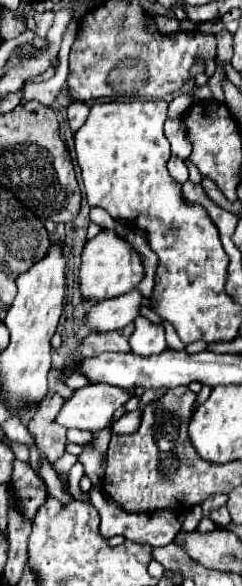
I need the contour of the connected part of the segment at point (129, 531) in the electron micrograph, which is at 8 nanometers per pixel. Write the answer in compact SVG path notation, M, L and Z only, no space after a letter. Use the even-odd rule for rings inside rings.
M92 487L88 491L88 495L90 495L90 503L100 513L100 519L102 519L100 521L100 535L104 539L110 539L114 535L124 535L126 539L136 541L136 543L148 543L152 547L163 547L173 542L184 521L184 516L178 516L172 511L124 513L124 509L102 491L102 487Z

